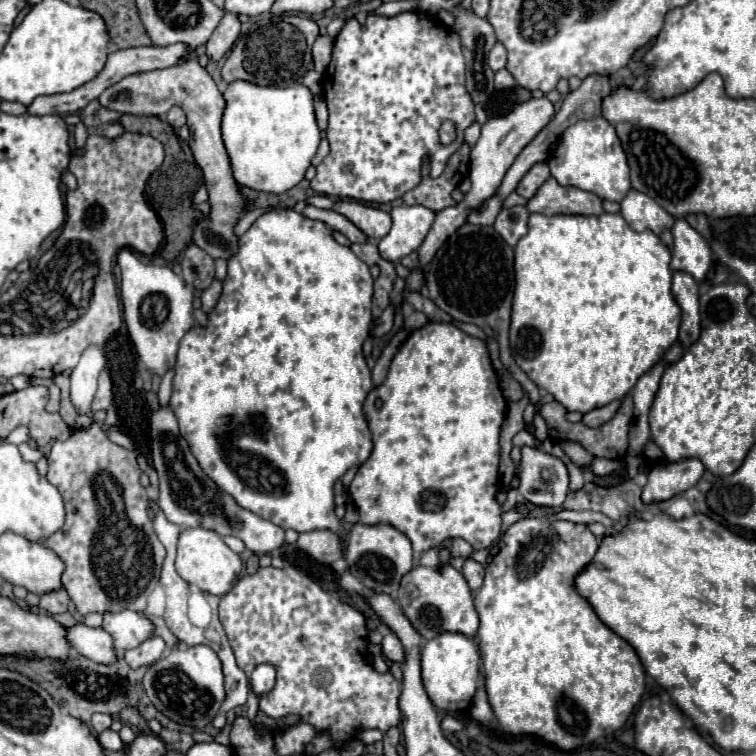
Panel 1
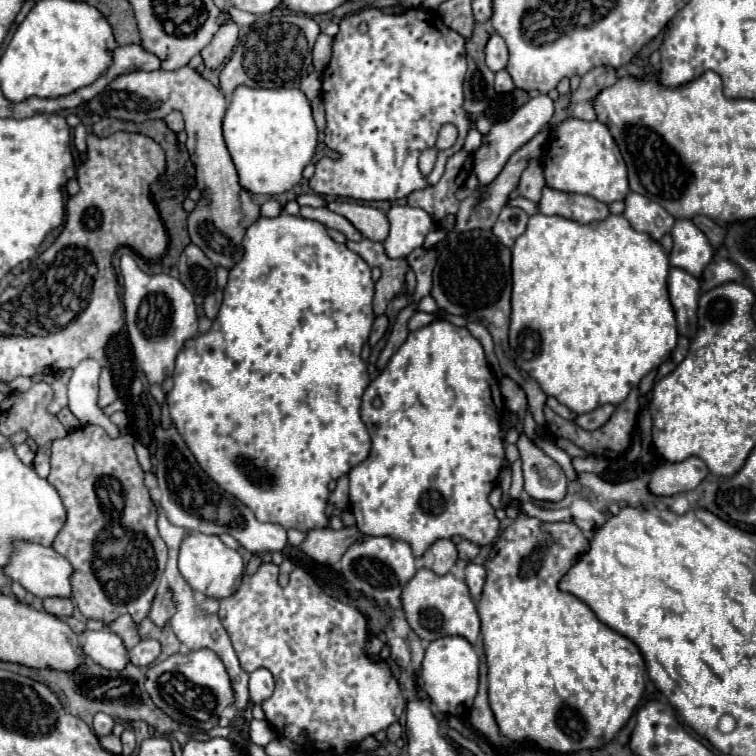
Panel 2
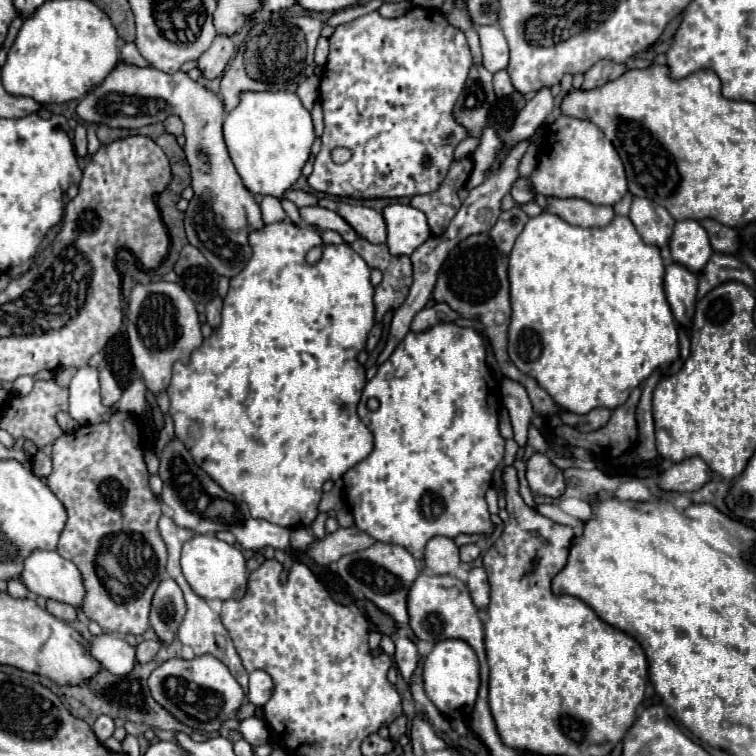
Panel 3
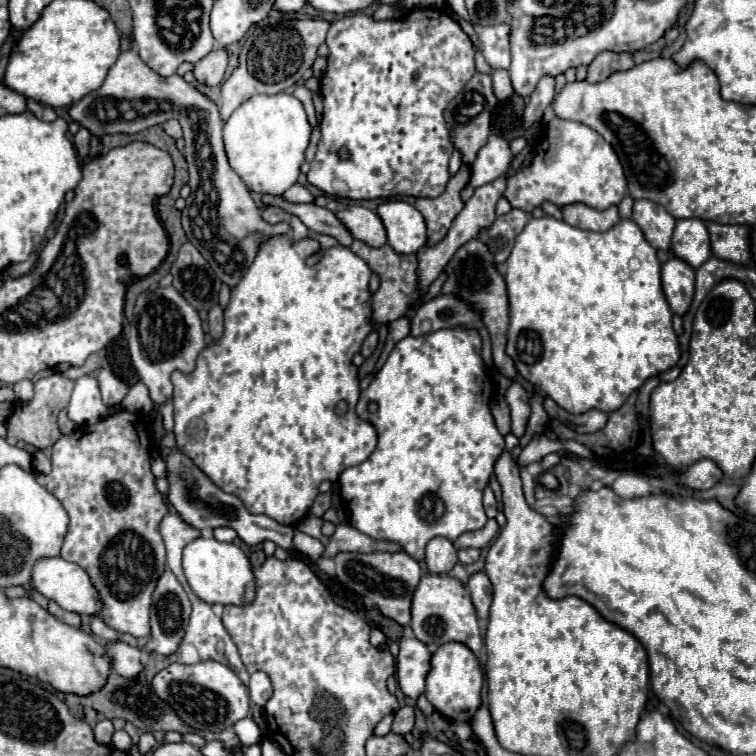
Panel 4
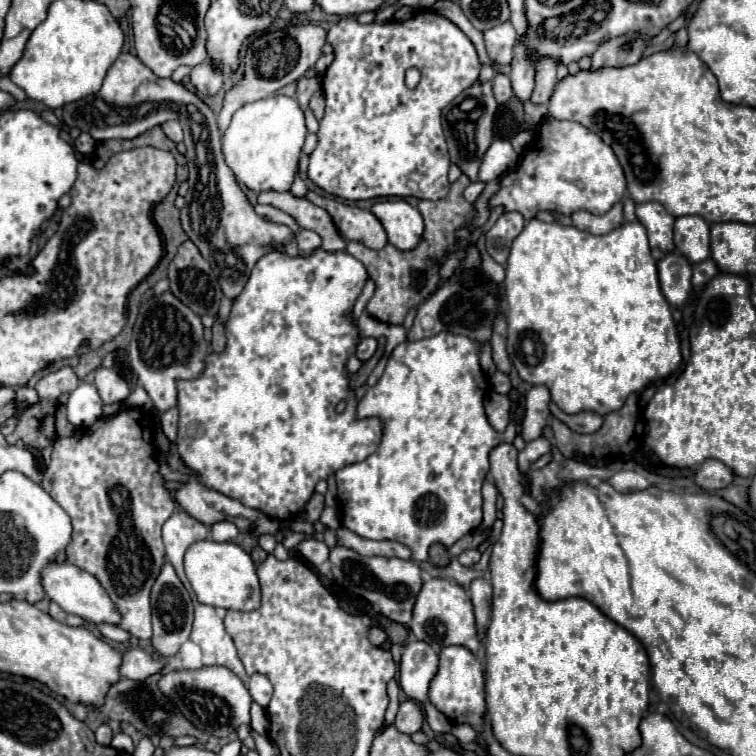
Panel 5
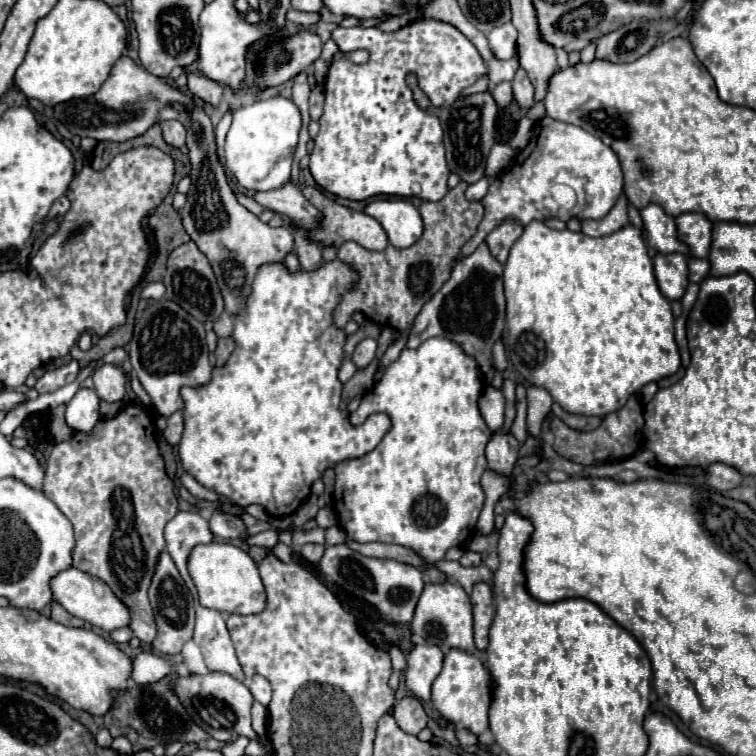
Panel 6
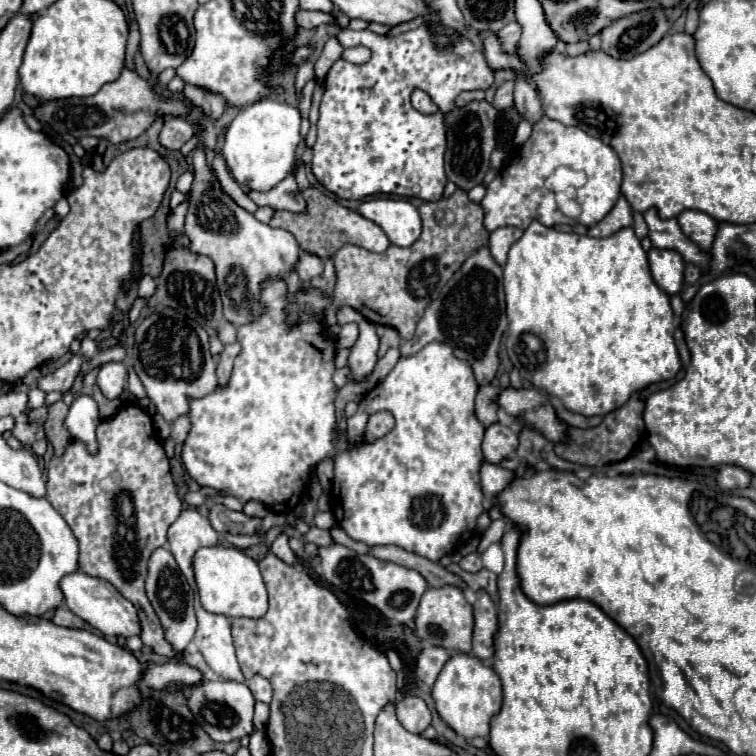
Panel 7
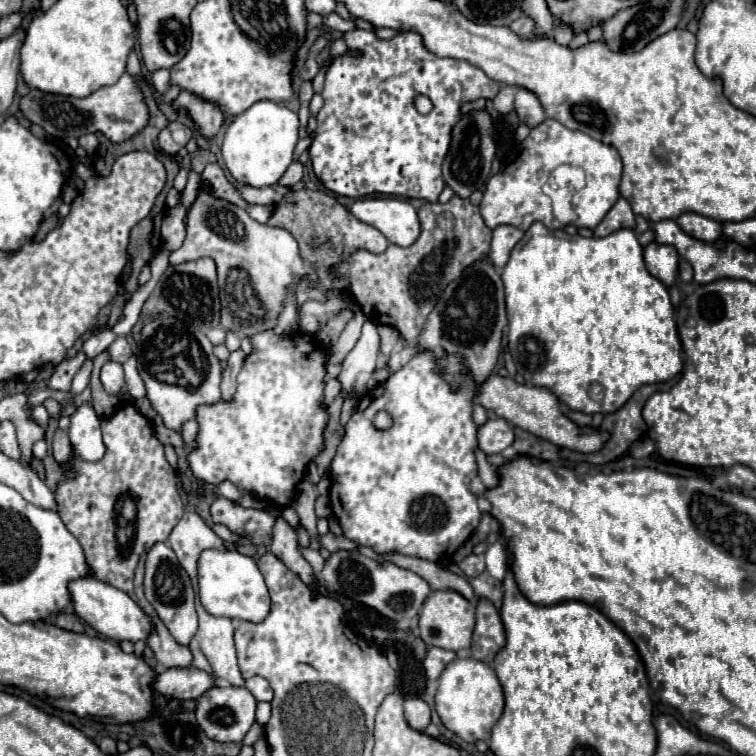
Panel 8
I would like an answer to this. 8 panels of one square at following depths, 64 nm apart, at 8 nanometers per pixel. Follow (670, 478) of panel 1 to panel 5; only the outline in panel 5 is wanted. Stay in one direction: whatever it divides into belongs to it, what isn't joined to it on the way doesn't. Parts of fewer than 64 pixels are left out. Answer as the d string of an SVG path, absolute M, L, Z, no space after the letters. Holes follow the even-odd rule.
M706 460L694 474L694 482L704 490L718 490L728 486L734 480L734 474L720 460Z

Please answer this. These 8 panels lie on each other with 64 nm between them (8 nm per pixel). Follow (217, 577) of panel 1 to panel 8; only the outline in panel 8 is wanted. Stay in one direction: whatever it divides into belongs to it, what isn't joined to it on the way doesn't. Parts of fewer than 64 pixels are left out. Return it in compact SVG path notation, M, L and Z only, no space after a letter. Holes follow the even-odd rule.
M234 548L204 550L198 558L198 588L202 606L214 616L260 622L270 612L270 596L264 578L250 556Z

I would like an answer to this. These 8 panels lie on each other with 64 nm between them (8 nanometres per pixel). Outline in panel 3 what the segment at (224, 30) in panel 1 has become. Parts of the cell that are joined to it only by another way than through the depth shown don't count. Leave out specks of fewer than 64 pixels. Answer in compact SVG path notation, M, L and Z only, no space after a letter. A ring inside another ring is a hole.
M218 34L212 42L212 46L198 58L198 68L204 72L208 80L222 76L226 64L230 62L234 54L234 38Z

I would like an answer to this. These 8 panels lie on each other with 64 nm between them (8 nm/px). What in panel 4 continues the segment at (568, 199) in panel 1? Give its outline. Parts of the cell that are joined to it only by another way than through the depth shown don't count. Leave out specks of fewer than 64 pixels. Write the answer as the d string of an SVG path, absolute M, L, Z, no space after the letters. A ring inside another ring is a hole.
M566 204L566 206L560 206L560 212L564 216L564 222L568 222L570 226L576 226L582 230L594 230L594 232L604 232L620 220L616 206L606 210L594 210L586 204Z

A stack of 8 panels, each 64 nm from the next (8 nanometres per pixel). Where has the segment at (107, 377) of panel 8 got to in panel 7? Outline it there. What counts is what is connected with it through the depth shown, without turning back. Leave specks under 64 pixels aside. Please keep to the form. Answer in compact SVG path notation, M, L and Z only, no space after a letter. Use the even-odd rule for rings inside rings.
M108 362L100 366L96 374L96 384L108 400L118 398L126 386L126 366L120 362Z

